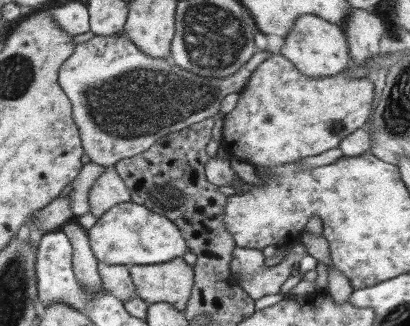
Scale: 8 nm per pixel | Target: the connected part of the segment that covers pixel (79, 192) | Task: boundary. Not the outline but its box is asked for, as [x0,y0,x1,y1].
[68,162,106,219]

